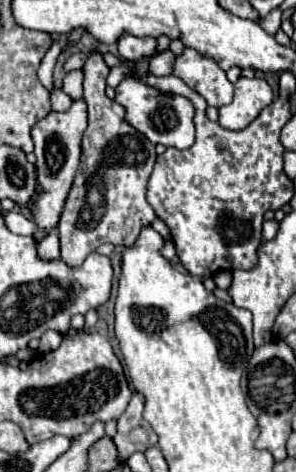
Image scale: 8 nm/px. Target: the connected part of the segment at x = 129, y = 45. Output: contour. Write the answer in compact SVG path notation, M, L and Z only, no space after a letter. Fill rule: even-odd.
M120 35L118 51L124 59L144 59L156 53L156 39L140 39L134 35Z

